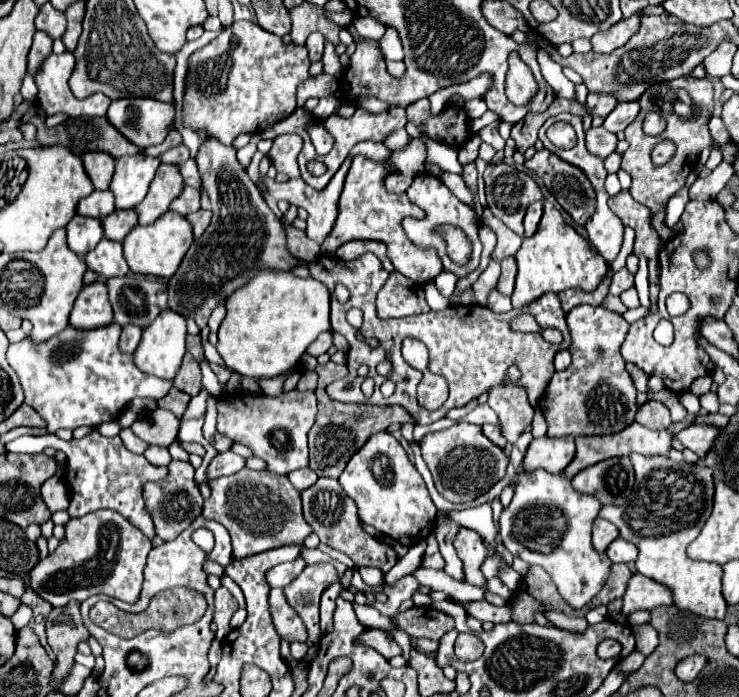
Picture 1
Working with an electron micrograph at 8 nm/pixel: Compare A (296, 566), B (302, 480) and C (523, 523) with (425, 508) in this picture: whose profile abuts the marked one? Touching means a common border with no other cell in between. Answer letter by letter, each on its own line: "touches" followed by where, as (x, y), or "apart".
A: apart
B: apart
C: apart

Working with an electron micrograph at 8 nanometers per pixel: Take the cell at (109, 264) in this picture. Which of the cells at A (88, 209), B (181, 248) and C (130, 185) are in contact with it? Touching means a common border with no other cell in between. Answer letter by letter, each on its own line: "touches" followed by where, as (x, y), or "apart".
A: apart
B: touches (124, 258)
C: apart

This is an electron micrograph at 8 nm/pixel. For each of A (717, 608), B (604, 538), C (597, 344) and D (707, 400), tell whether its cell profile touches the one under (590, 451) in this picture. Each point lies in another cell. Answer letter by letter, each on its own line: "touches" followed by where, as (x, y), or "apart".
A: touches (648, 455)
B: apart
C: touches (605, 433)
D: apart

